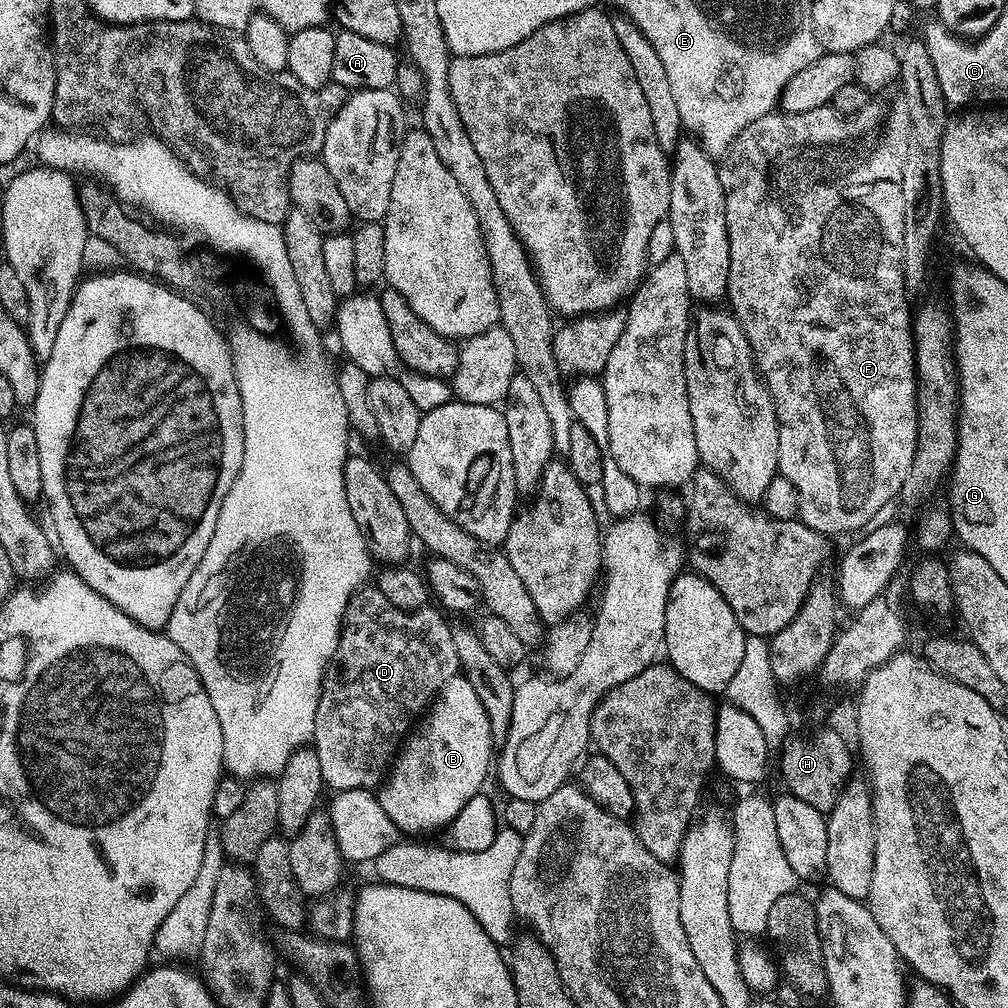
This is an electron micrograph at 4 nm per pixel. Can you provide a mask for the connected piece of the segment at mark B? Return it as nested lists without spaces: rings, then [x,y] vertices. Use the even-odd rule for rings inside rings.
[[[458,674],[444,684],[430,711],[403,741],[386,783],[379,789],[381,806],[401,833],[439,833],[484,788],[493,760],[494,745],[486,710],[482,710],[474,686]]]

